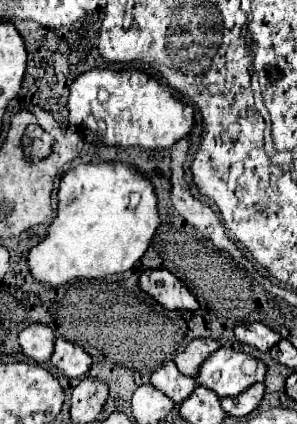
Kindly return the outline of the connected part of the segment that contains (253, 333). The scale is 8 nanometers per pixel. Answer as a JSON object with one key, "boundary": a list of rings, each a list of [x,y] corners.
{"boundary":[[[254,322],[254,324],[238,324],[234,328],[234,334],[236,338],[246,344],[246,346],[252,346],[260,352],[268,352],[278,340],[280,340],[280,334],[270,330],[268,326],[260,324],[260,322]]]}

